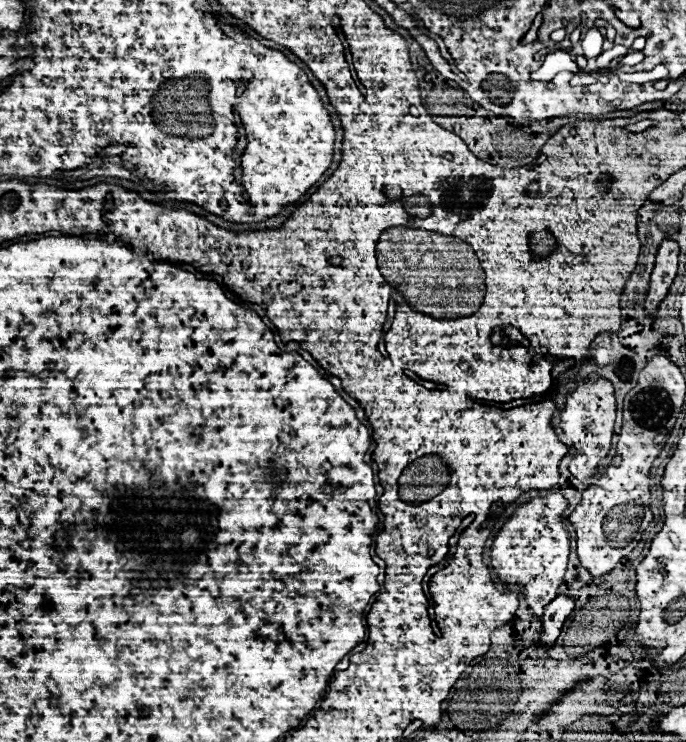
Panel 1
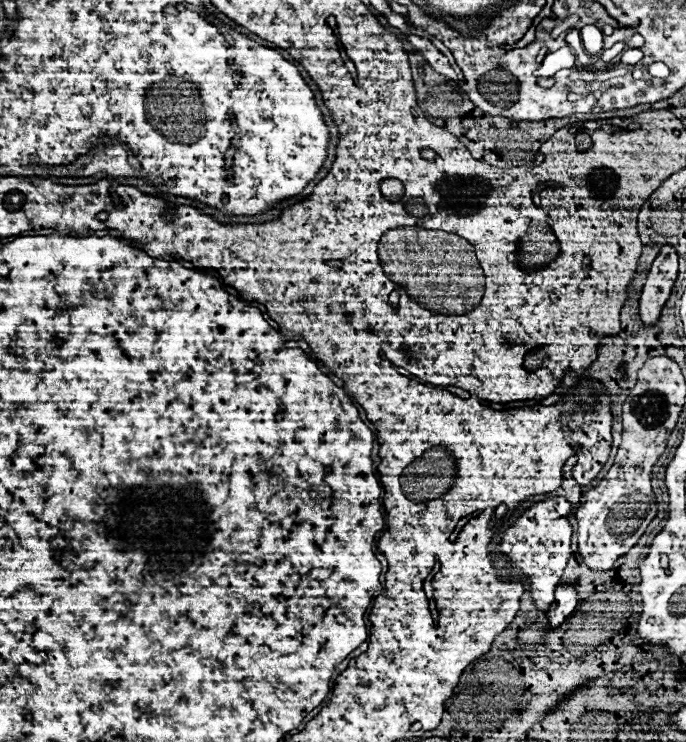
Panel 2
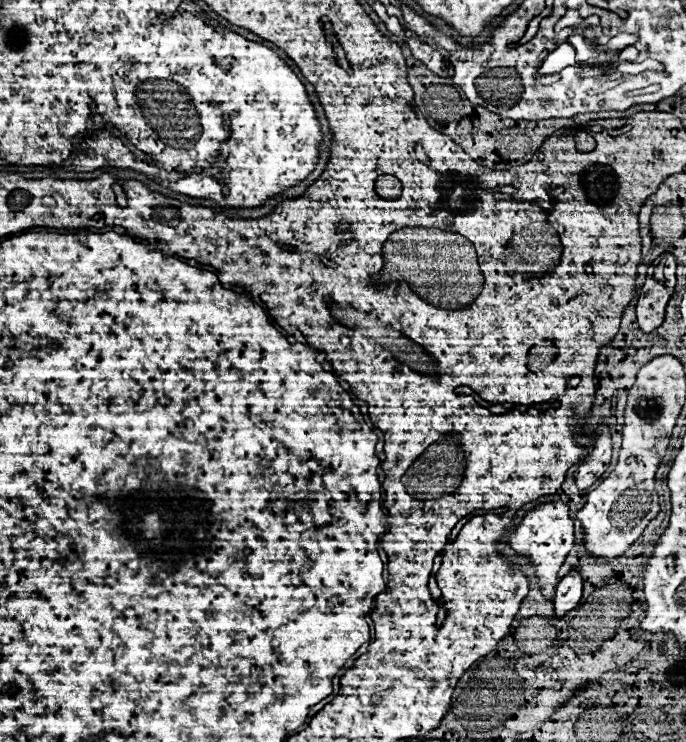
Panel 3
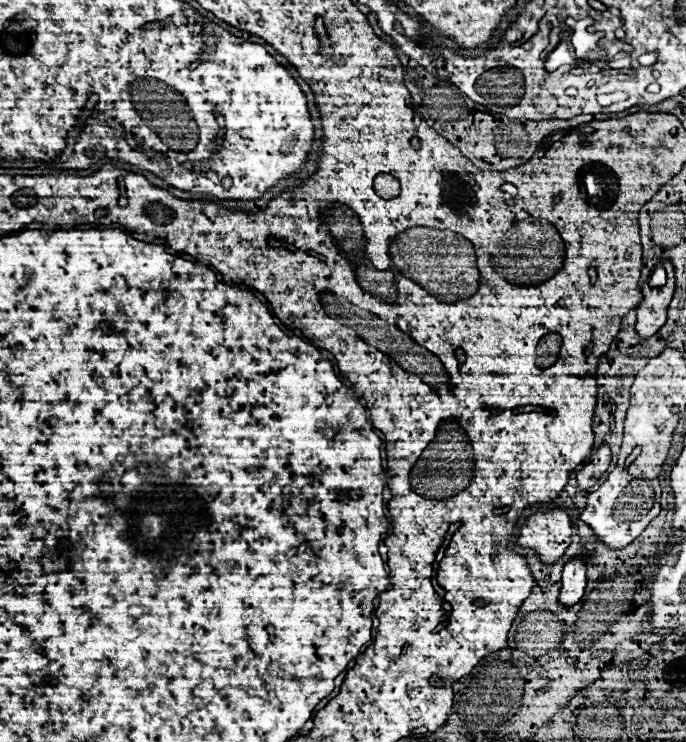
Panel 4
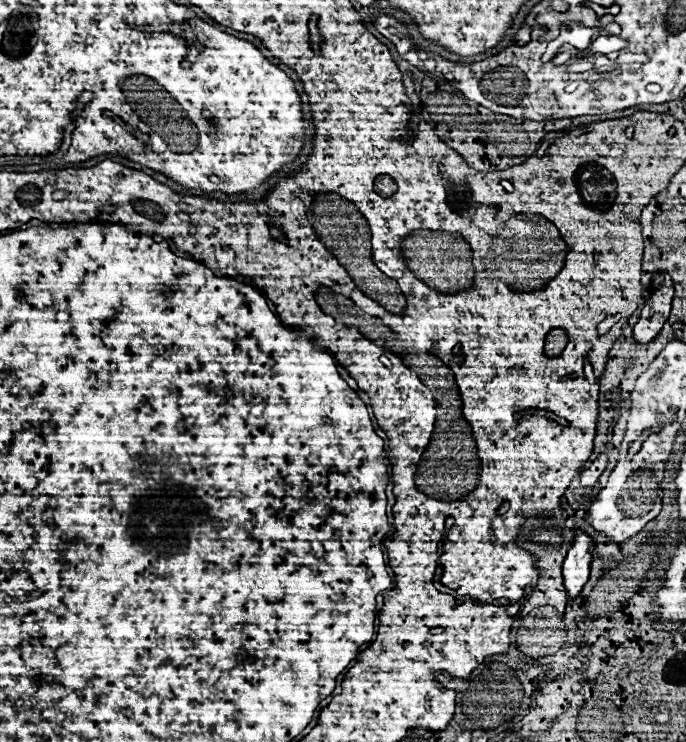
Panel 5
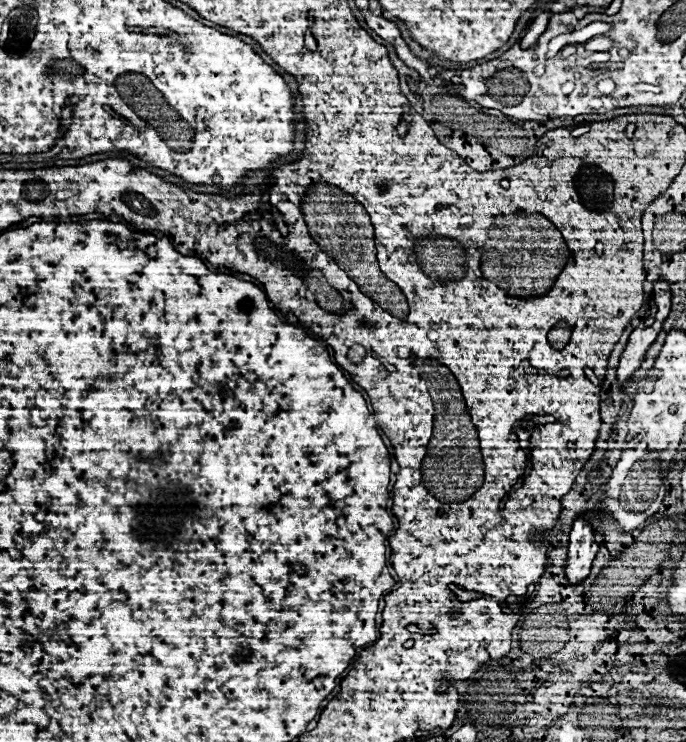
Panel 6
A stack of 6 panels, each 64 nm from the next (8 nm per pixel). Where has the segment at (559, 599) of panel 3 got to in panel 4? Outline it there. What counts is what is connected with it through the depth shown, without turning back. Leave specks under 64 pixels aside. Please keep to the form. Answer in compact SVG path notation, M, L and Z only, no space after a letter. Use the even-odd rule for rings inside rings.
M584 554L568 560L562 570L562 590L560 590L560 602L564 606L574 606L580 602L586 586L586 562Z

